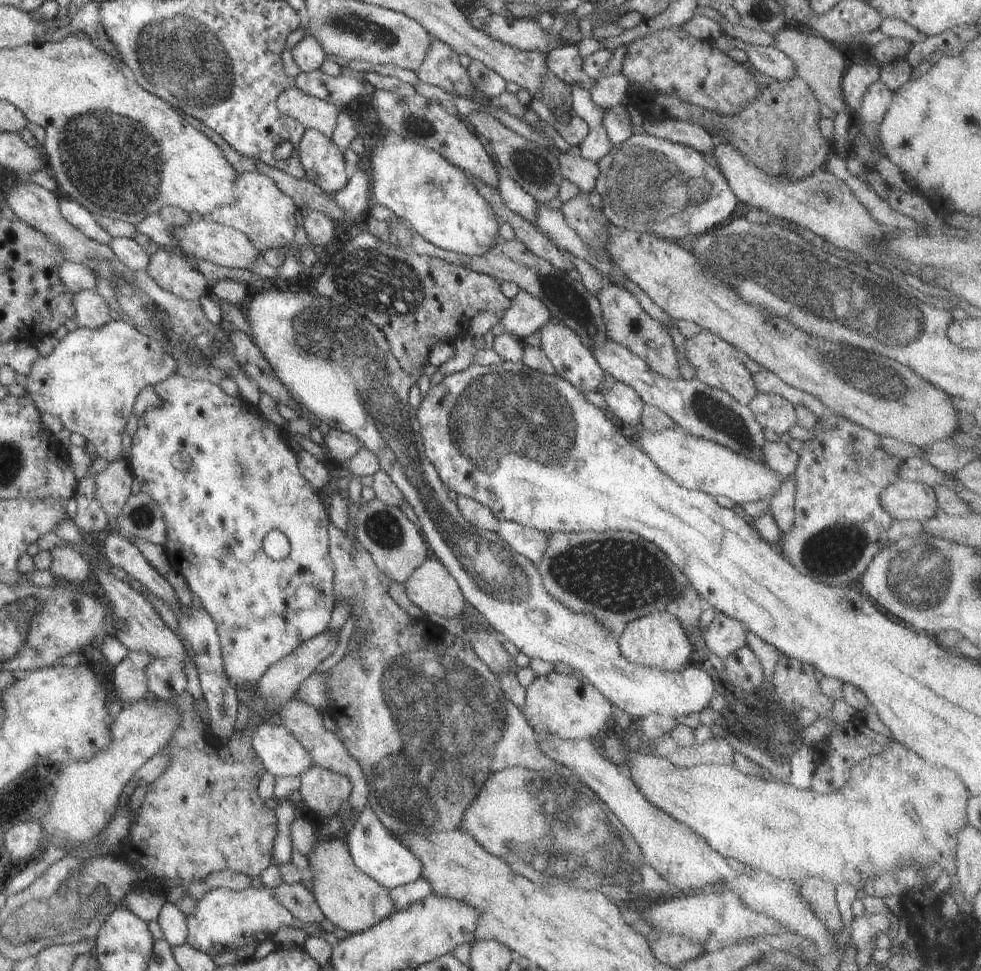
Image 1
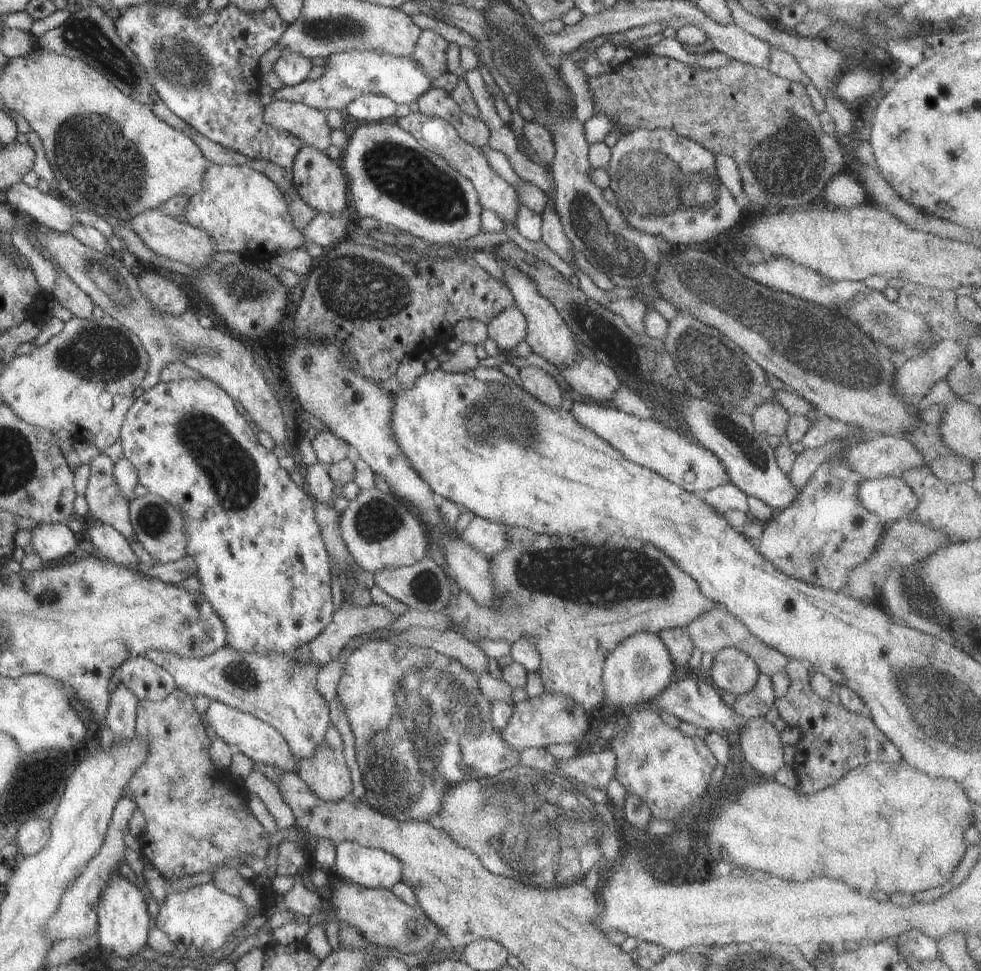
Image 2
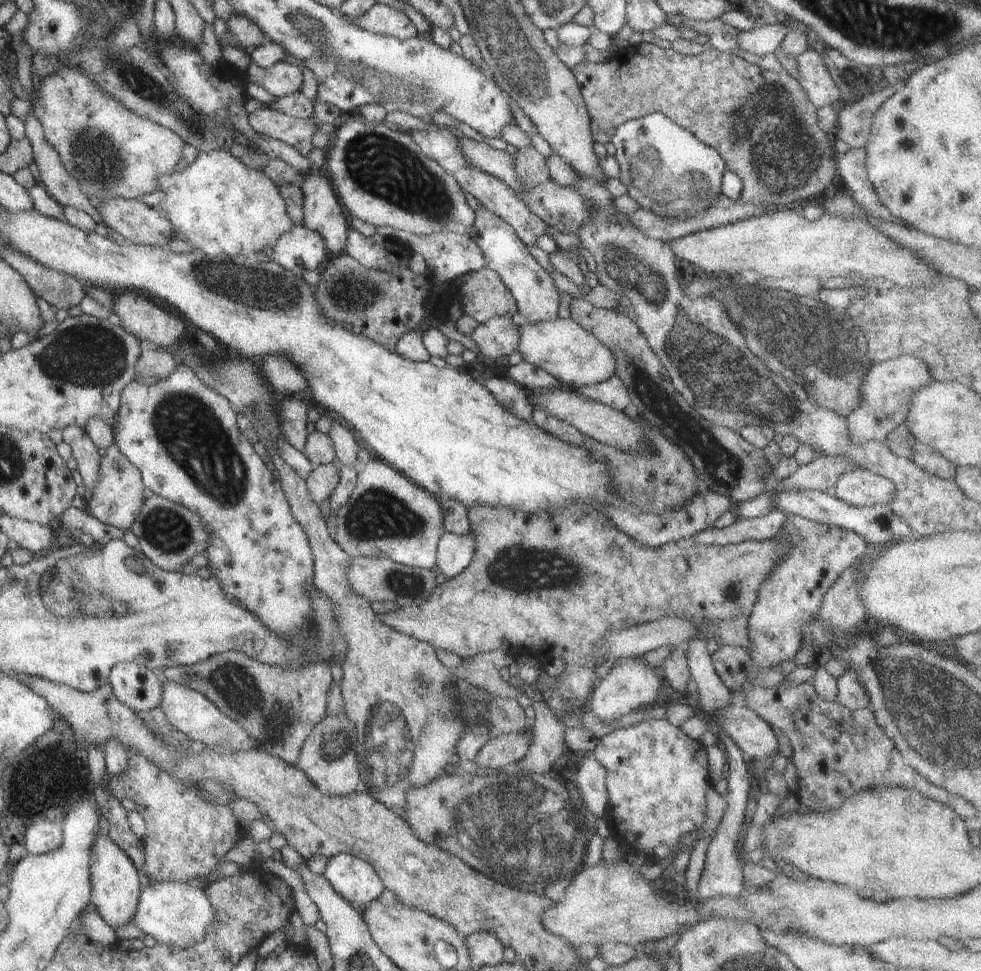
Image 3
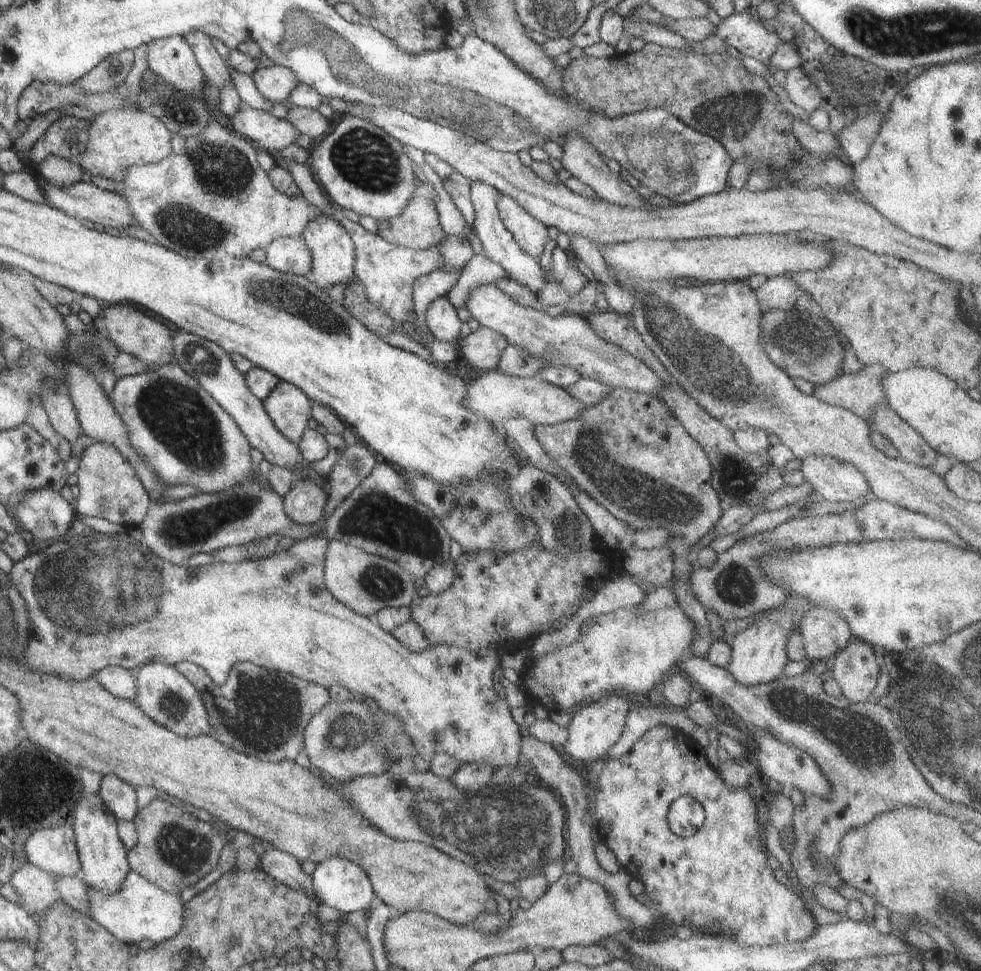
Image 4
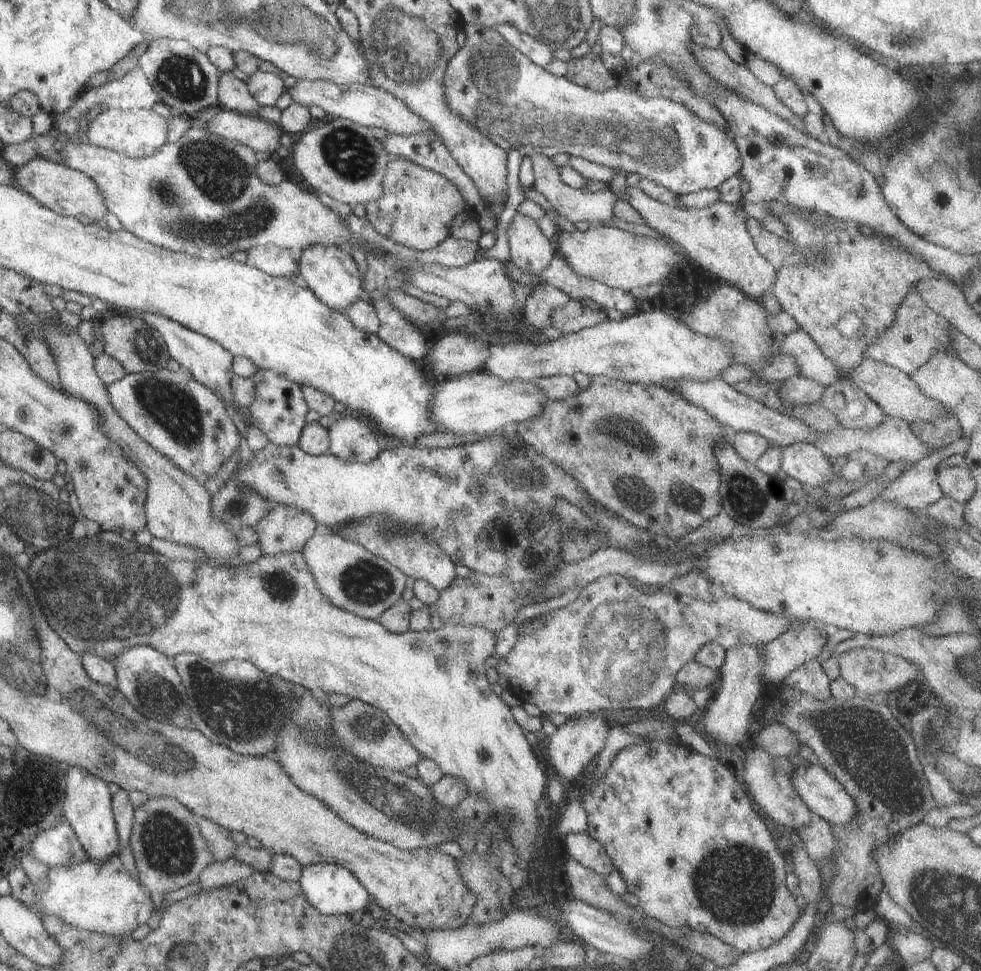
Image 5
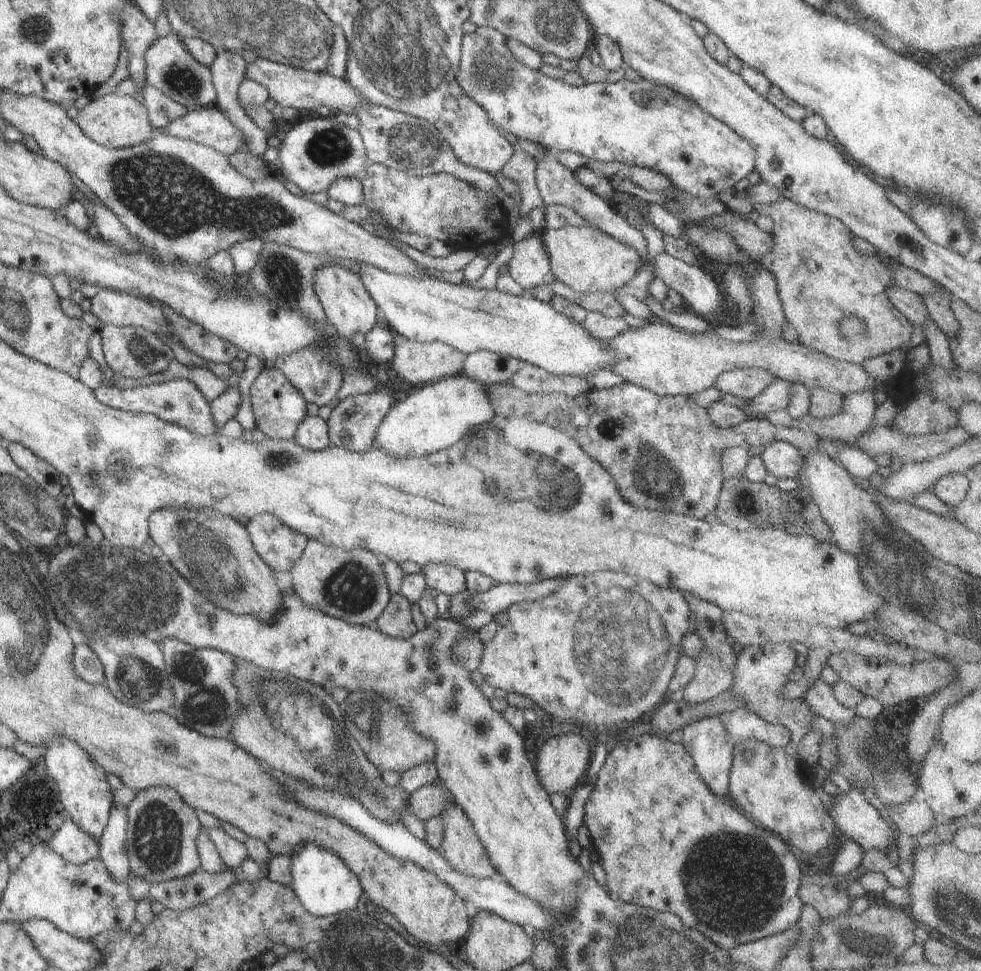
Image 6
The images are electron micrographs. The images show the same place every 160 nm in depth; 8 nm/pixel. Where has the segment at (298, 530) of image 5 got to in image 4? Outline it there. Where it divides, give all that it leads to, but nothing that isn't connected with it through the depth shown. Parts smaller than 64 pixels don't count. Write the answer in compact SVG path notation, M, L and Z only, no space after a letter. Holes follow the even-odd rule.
M300 479L292 484L283 498L287 518L299 525L317 523L327 501L327 492L322 486L318 479Z

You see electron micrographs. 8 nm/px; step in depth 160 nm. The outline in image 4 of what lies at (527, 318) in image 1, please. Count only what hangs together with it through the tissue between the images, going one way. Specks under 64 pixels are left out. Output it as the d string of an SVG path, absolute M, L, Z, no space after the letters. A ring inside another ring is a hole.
M479 325L475 332L471 332L464 340L457 344L459 358L467 360L468 364L491 371L497 368L500 357L509 342L501 332Z

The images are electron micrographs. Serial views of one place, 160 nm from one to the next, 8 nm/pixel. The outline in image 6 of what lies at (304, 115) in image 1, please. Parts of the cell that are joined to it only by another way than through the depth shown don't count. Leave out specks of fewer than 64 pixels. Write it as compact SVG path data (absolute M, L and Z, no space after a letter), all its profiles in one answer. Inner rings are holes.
M215 105L189 110L157 133L208 145L226 156L247 145L243 132Z

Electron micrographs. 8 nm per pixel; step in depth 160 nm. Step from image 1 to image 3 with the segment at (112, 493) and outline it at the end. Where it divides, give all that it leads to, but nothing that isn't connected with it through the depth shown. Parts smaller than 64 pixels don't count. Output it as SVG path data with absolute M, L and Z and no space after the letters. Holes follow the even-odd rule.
M66 427L62 434L63 441L72 448L78 472L80 472L83 478L83 486L85 488L83 497L88 502L100 478L101 456L98 455L98 449L88 434L79 427Z

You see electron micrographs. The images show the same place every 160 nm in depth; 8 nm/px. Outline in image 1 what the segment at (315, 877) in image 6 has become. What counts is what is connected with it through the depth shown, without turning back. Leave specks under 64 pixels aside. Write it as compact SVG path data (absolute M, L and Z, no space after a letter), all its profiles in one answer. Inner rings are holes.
M370 805L361 812L344 838L354 864L387 889L416 882L423 876L421 860L383 825Z

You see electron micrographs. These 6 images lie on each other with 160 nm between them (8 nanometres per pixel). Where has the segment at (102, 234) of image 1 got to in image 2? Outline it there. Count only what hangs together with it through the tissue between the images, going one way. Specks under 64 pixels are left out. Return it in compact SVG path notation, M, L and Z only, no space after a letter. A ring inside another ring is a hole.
M23 182L11 186L4 196L5 204L13 212L24 215L34 225L43 224L65 233L81 224L70 202L44 194L40 189L29 187Z

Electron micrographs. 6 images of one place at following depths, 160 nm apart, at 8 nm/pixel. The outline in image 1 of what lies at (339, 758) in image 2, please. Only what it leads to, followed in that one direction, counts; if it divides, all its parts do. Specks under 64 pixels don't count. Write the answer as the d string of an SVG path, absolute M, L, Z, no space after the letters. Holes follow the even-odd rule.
M312 765L312 768L301 774L300 780L298 792L306 806L312 810L321 808L331 815L338 810L337 805L349 799L353 789L348 777L318 765Z

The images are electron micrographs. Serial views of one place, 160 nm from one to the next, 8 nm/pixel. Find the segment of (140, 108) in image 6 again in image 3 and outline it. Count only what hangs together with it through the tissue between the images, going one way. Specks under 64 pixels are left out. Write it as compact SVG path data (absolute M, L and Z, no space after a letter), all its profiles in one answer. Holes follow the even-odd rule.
M66 65L43 79L37 79L33 92L36 101L31 108L43 128L45 139L59 154L66 172L78 181L83 193L94 203L94 208L110 199L136 199L159 190L160 176L174 172L182 156L185 142L175 132L129 111L74 67Z

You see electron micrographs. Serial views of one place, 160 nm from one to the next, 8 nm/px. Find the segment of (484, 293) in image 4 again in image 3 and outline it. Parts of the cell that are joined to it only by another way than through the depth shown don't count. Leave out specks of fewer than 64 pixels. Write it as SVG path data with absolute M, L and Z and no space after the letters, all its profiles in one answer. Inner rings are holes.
M517 313L513 321L520 331L518 351L526 362L546 370L548 374L552 374L571 388L578 390L583 386L597 385L615 375L615 358L612 351L580 327L574 319L557 318L553 321L540 321L534 325L526 322L521 314Z

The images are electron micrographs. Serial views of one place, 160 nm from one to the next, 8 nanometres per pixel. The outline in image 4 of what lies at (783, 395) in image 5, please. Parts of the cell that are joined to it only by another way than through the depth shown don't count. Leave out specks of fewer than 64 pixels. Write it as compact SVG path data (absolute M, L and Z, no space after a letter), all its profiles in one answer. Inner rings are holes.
M864 365L851 375L842 374L832 383L815 386L814 395L824 402L852 411L871 424L877 407L888 409L883 377L890 372L884 365Z

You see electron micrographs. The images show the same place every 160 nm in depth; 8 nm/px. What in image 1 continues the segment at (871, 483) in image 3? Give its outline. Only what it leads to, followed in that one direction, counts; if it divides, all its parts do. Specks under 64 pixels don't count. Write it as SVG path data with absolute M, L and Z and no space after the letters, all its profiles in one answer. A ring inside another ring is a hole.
M894 478L883 491L881 501L886 512L898 520L924 522L940 510L935 488L908 479Z

